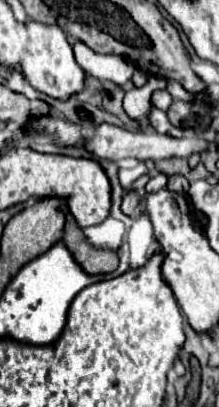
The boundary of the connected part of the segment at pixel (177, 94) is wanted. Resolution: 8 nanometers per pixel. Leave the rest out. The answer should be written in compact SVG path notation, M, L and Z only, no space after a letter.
M168 81L166 89L170 93L174 101L190 101L192 99L190 93L188 93L177 81Z

